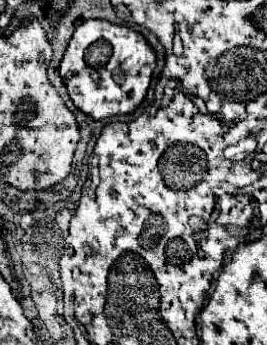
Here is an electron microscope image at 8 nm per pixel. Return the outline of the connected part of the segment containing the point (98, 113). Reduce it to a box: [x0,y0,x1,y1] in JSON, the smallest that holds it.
[59,19,155,121]

